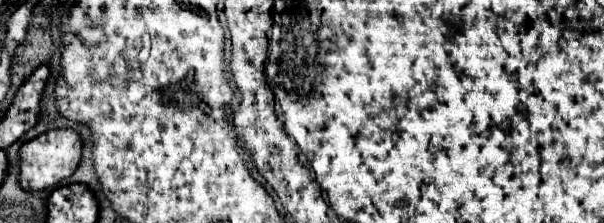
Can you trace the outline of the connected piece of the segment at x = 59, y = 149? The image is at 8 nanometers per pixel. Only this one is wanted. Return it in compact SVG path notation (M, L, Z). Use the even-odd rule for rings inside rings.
M59 128L49 130L21 146L21 182L25 190L45 190L61 180L69 178L81 162L83 142L77 130L73 128Z

